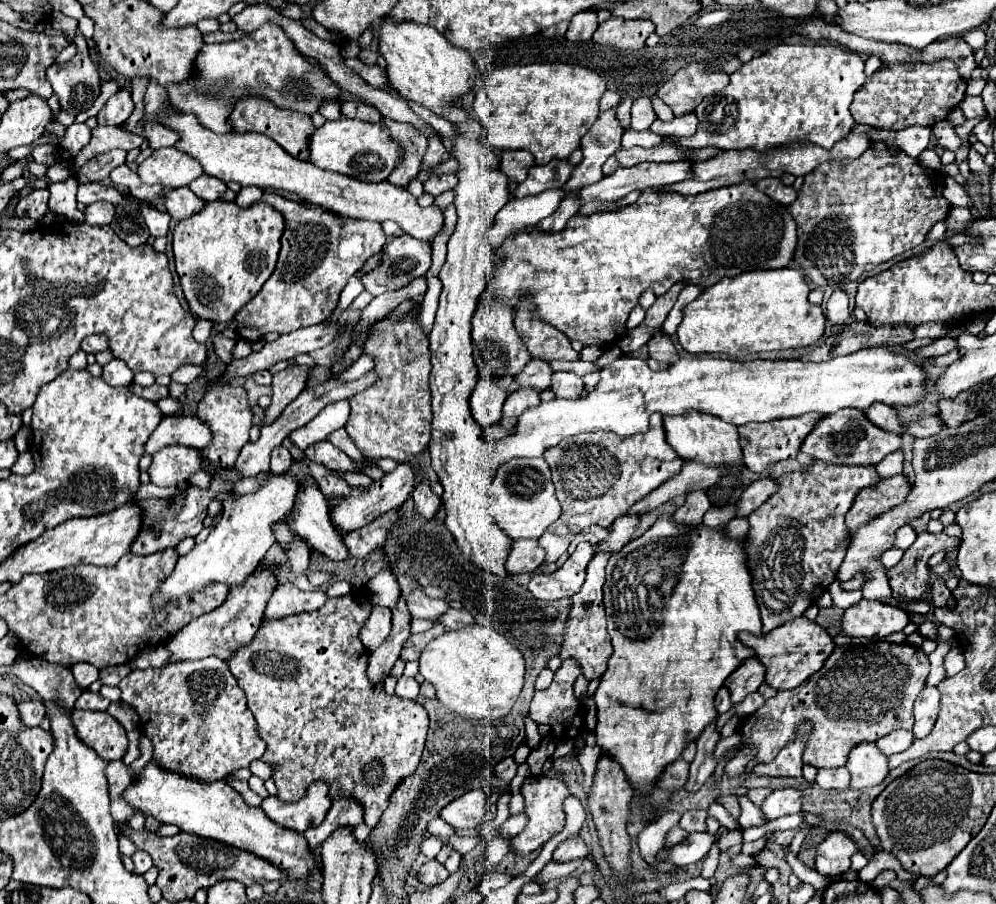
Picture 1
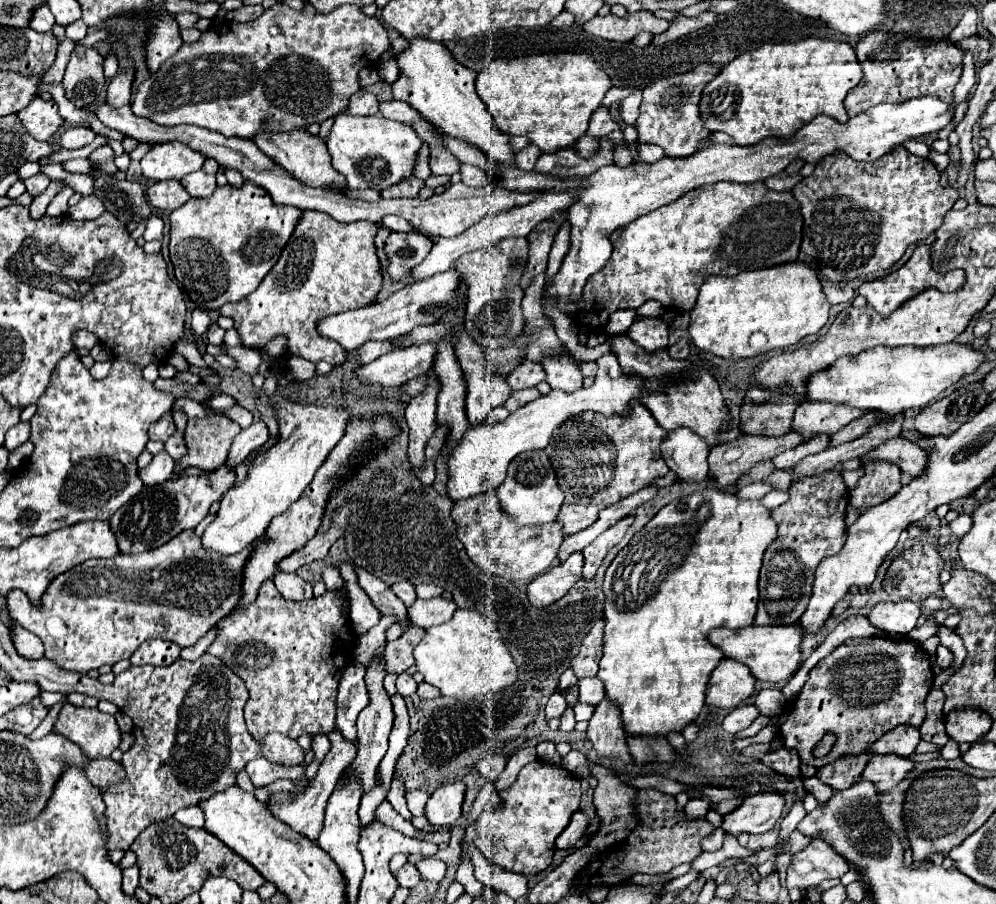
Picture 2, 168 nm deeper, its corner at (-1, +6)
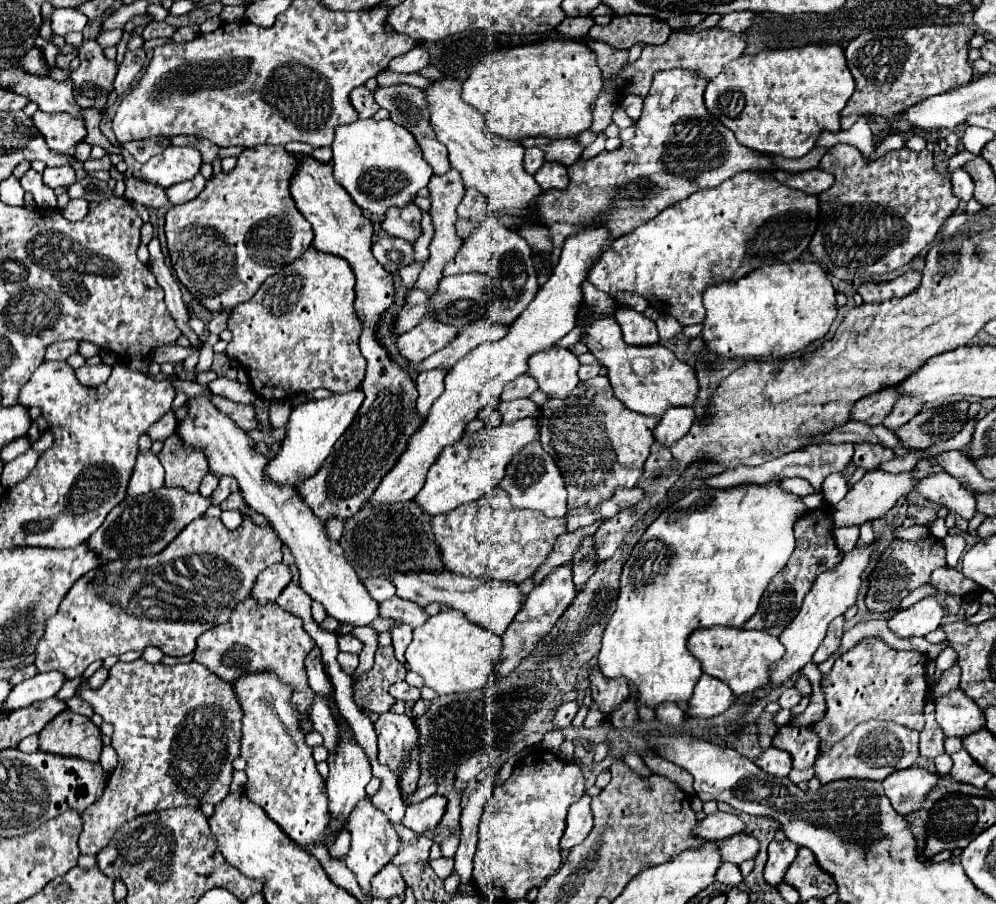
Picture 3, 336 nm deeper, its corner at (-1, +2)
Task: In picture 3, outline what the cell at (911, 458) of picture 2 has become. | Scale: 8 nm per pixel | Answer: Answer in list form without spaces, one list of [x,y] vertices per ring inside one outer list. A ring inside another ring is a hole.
[[[946,472],[928,474],[916,482],[918,494],[924,498],[946,506],[952,512],[958,512],[962,518],[970,520],[976,512],[976,498],[968,492],[954,476]]]

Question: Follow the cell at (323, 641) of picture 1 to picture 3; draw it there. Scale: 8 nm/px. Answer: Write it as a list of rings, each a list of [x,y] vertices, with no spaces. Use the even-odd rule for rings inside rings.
[[[248,596],[244,602],[238,604],[228,622],[212,628],[212,632],[204,632],[204,636],[200,636],[196,644],[198,646],[194,650],[194,660],[204,664],[226,682],[236,682],[240,676],[252,672],[274,672],[284,684],[292,688],[290,704],[298,712],[300,730],[306,734],[314,730],[312,720],[308,720],[308,712],[316,694],[308,684],[304,660],[310,650],[316,648],[316,642],[304,630],[304,622],[300,616],[284,612],[276,602],[256,604],[252,596]]]

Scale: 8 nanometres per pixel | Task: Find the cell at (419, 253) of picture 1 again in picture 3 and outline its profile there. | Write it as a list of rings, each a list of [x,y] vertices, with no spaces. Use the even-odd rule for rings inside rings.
[[[382,236],[372,246],[372,254],[386,272],[396,272],[402,266],[414,262],[414,244],[408,244],[408,240],[404,242],[392,236]]]

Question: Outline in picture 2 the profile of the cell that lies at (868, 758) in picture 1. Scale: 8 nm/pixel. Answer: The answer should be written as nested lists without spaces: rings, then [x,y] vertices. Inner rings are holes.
[[[872,756],[872,760],[866,764],[862,778],[868,778],[880,792],[888,792],[898,782],[902,782],[910,770],[914,770],[914,762],[910,758]]]

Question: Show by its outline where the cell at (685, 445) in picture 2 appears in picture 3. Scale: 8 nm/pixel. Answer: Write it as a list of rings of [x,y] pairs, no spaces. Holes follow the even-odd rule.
[[[670,408],[662,418],[660,424],[654,430],[656,442],[670,446],[672,442],[682,440],[694,422],[694,410],[692,408]]]

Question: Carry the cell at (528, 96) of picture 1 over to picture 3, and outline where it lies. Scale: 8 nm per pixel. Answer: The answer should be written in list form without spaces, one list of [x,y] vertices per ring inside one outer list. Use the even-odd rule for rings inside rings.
[[[574,40],[496,50],[484,56],[462,86],[462,98],[478,108],[488,128],[506,140],[544,136],[550,140],[576,138],[592,126],[592,108],[602,90],[596,54]]]

